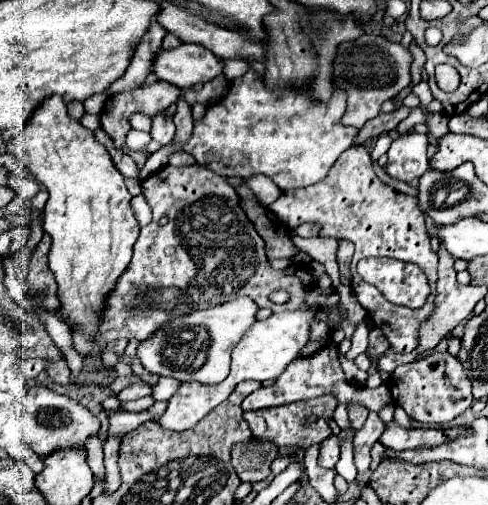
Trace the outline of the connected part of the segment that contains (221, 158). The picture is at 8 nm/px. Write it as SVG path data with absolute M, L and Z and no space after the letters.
M250 69L244 77L234 79L234 83L230 83L226 97L220 103L208 107L202 121L194 123L194 133L190 141L184 145L184 151L194 155L198 165L208 167L222 177L250 177L254 173L262 173L268 175L282 191L308 187L324 179L328 169L340 157L340 153L354 143L358 129L340 125L344 109L346 95L338 89L334 89L326 105L320 105L318 101L312 101L312 97L306 91L268 91L264 87L262 77Z

